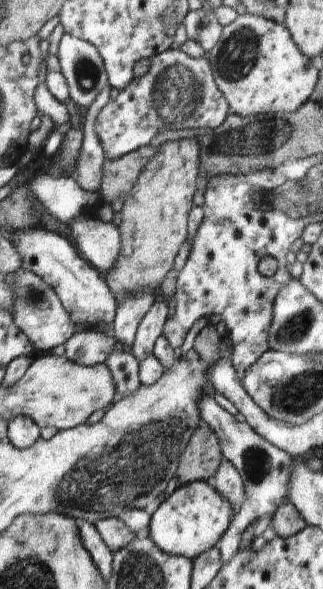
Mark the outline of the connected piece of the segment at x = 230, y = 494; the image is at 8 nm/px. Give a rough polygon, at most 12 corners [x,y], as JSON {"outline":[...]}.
{"outline":[[223,458],[214,488],[237,509],[246,501],[237,469]]}

